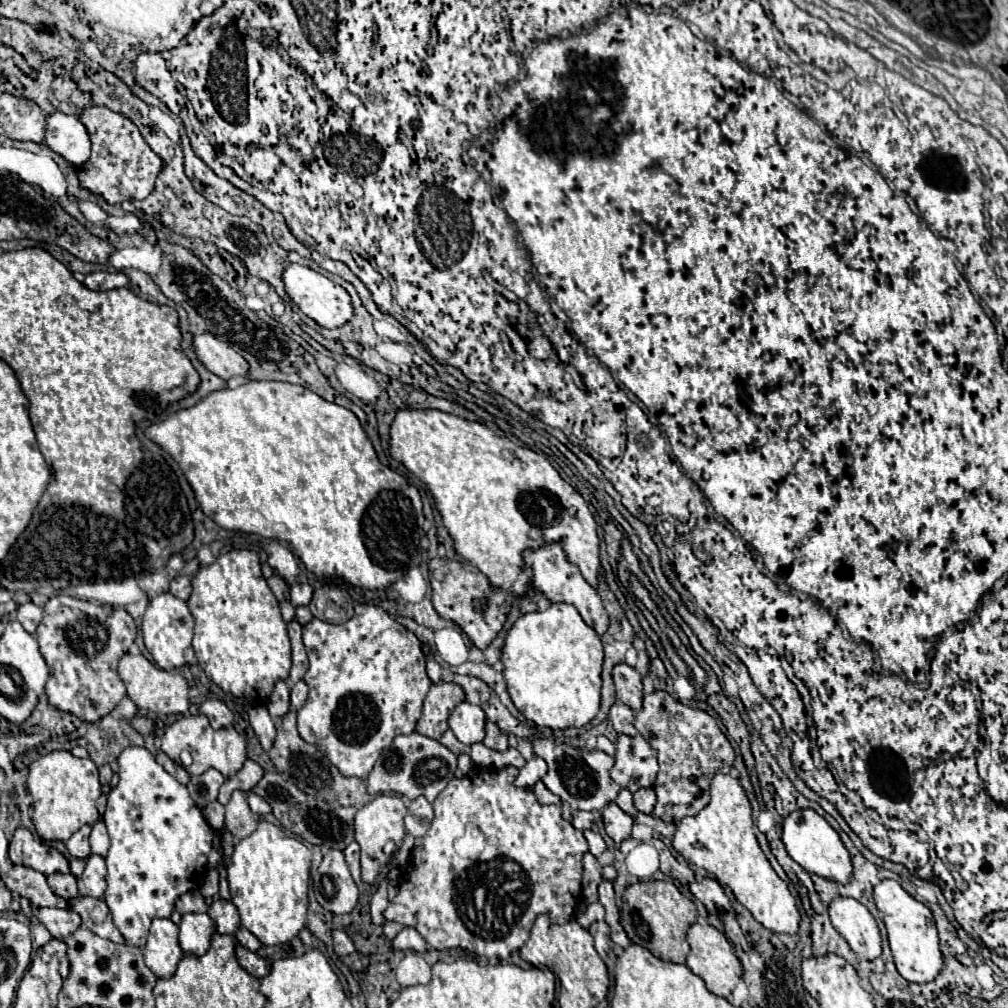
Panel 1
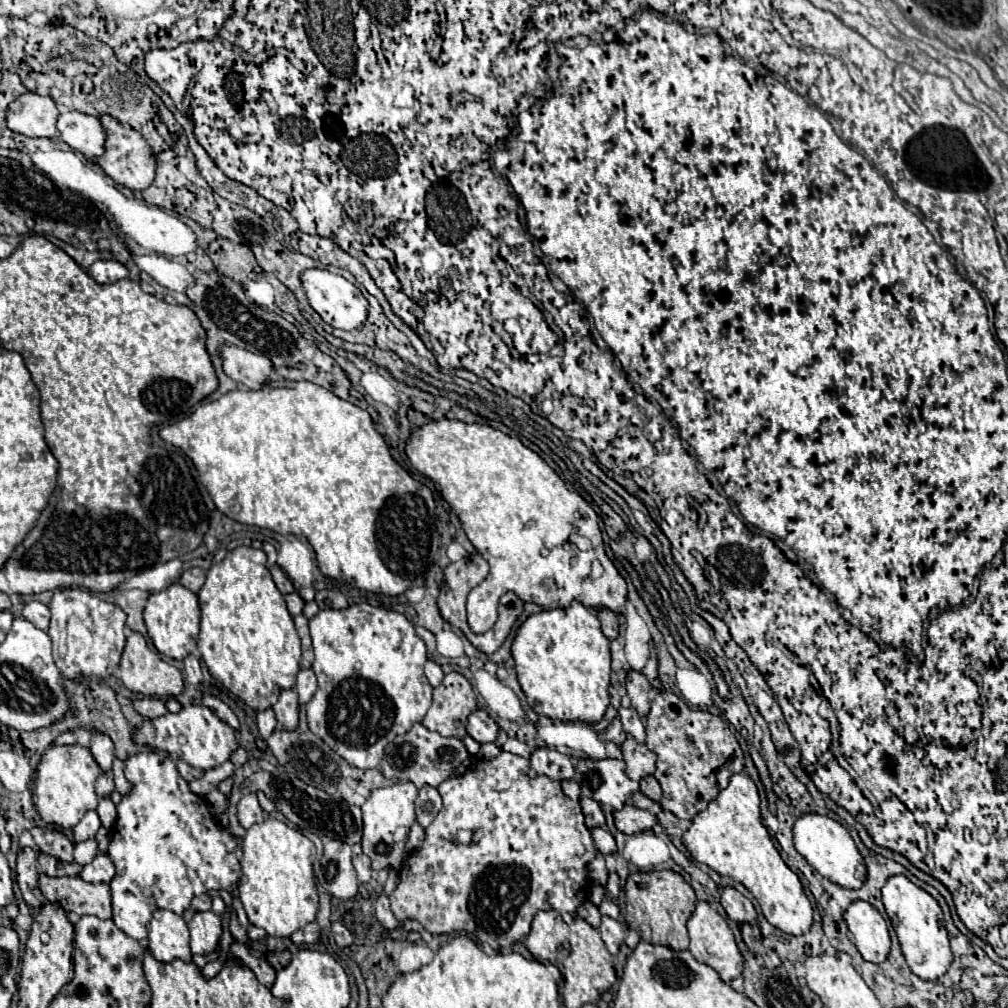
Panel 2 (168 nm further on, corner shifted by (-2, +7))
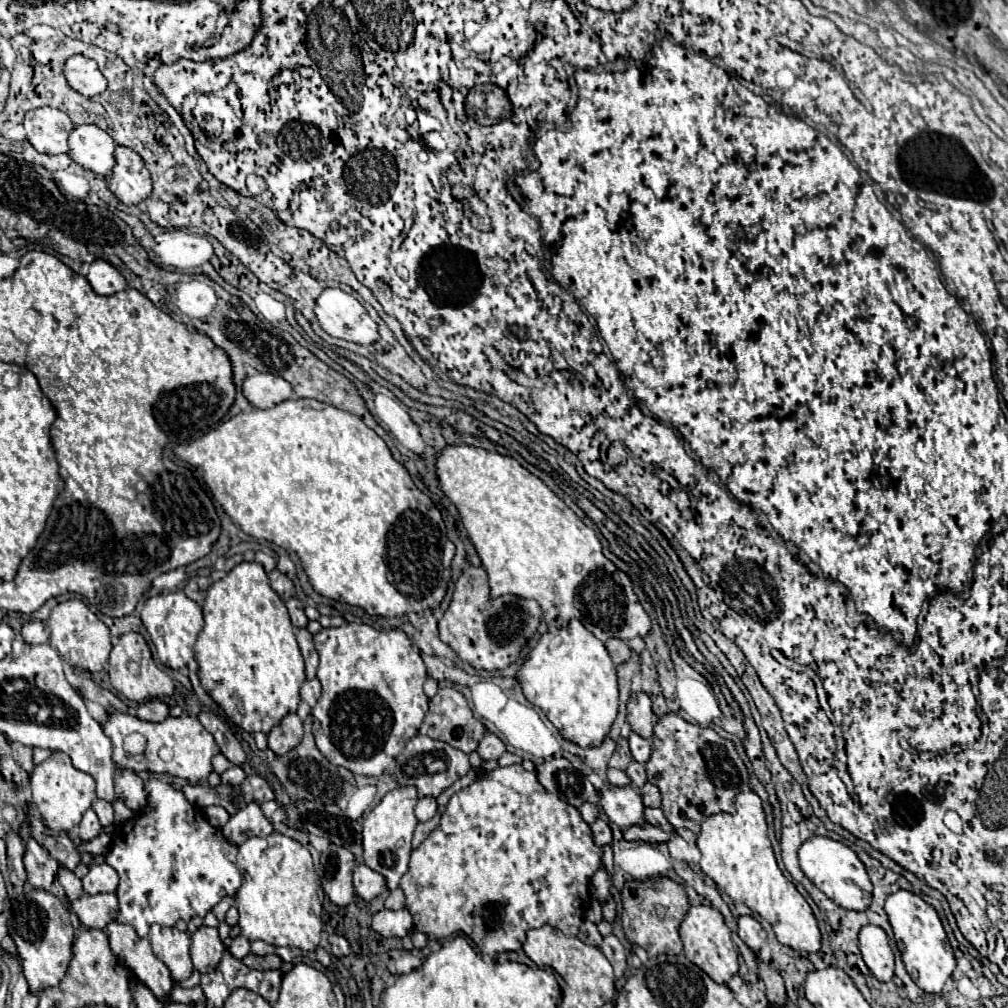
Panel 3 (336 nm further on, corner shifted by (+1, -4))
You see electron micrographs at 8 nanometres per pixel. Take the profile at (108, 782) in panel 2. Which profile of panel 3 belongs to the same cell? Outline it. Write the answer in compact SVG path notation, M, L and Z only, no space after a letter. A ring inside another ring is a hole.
M95 799L91 807L93 807L93 811L97 813L97 817L99 817L99 821L101 821L103 827L109 827L109 825L113 823L113 807L111 807L109 801Z

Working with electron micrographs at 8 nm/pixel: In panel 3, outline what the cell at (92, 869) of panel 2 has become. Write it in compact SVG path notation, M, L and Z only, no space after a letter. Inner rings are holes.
M99 863L93 865L89 869L89 873L83 877L83 887L89 895L97 895L97 893L113 893L119 885L119 877L117 871L113 867L109 867L107 863Z

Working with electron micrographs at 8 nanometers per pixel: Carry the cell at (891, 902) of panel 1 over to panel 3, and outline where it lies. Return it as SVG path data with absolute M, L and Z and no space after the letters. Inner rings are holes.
M903 889L887 897L885 911L889 915L889 923L893 927L897 947L901 951L905 969L911 975L911 979L925 993L941 993L943 985L947 983L947 979L951 977L955 969L955 955L947 941L947 935L937 911L929 903L925 903L919 895L911 891L903 891Z

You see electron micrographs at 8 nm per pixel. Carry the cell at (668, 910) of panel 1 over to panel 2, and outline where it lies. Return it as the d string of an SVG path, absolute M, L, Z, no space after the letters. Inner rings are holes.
M672 870L636 872L626 880L626 924L650 944L668 946L670 950L688 950L686 922L694 912L696 896L692 886Z

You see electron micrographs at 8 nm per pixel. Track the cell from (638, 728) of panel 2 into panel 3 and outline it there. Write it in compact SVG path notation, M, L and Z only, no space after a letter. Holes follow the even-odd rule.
M631 733L629 735L629 747L631 747L635 761L639 761L643 765L649 761L649 757L651 757L651 741L649 739L643 739L637 733Z

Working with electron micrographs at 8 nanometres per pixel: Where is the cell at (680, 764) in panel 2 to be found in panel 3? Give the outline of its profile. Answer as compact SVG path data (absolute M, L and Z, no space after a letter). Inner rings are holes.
M667 713L665 717L657 721L651 743L653 743L653 755L645 765L647 781L659 787L661 797L663 797L661 809L675 829L685 827L685 829L691 829L693 833L699 833L703 819L707 819L709 815L735 811L735 805L733 805L735 795L743 789L743 785L749 783L749 773L745 769L745 763L739 759L731 741L719 737L713 729L687 723L677 713Z

